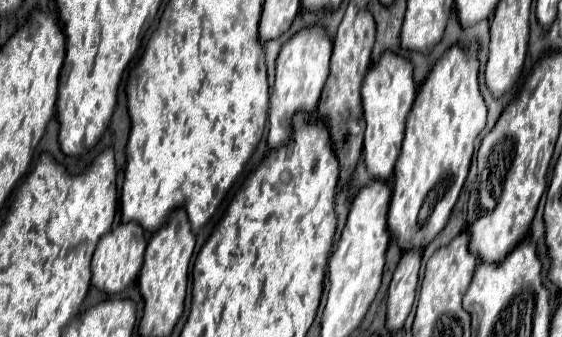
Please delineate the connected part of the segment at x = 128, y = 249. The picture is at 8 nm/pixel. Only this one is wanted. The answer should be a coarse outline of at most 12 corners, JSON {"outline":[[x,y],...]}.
{"outline":[[122,223],[92,257],[92,285],[120,293],[138,279],[144,229]]}

